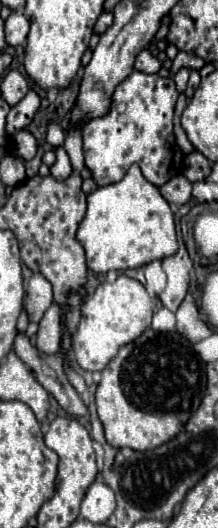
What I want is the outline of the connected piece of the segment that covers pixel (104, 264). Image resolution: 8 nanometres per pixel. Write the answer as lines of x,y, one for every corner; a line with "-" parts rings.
136,164
130,166
120,182
96,188
88,194
88,212
80,222
76,238
86,250
88,268
96,274
140,268
152,260
172,256
178,248
172,210

